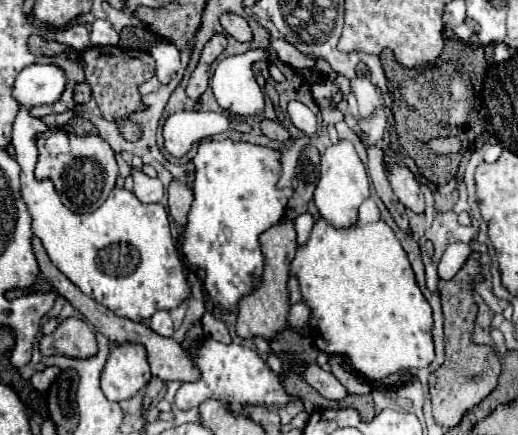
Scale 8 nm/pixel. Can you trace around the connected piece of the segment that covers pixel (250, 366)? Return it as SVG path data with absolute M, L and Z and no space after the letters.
M203 339L199 351L197 351L197 365L201 369L201 381L195 383L183 383L175 395L175 405L182 410L198 407L203 399L219 399L227 403L227 407L233 413L241 413L245 403L251 405L283 405L291 397L285 393L279 377L273 375L273 371L265 365L265 361L243 345L225 345L213 339Z

